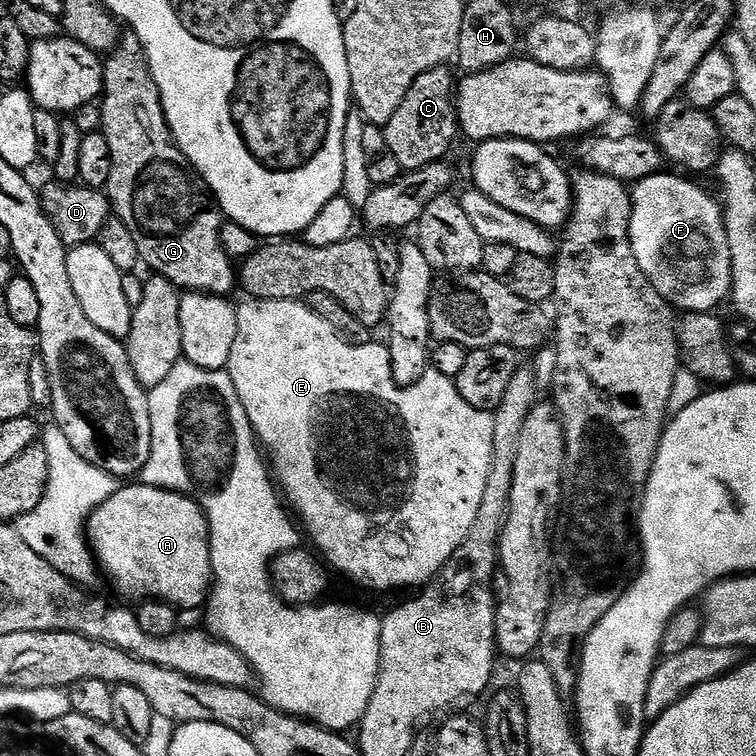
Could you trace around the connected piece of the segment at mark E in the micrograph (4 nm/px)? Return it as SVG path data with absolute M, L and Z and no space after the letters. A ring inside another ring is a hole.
M248 298L245 299L245 301L244 305L240 304L236 309L237 333L234 337L234 346L231 347L226 371L230 374L230 378L234 382L234 390L238 390L238 398L242 398L242 406L246 406L246 414L250 418L252 429L256 432L256 439L262 445L263 451L270 461L270 468L274 473L275 483L278 485L283 499L290 505L290 508L290 503L292 503L293 509L291 508L291 511L295 513L298 520L298 515L300 515L301 521L299 520L299 523L302 525L302 528L302 523L304 523L305 529L303 528L303 531L306 533L306 536L306 531L308 531L309 538L316 543L316 545L314 545L315 551L319 553L333 569L336 567L342 575L349 576L354 583L361 584L364 588L373 588L376 592L388 592L391 588L412 588L411 590L416 590L430 583L431 580L435 580L436 577L440 575L441 570L447 566L448 559L458 550L458 546L462 546L466 534L470 534L470 526L474 526L474 518L478 518L478 506L482 506L482 493L486 491L486 478L490 478L490 462L494 454L493 413L483 412L474 406L470 406L470 402L466 402L466 398L462 398L462 394L457 390L455 379L435 370L424 372L422 378L418 378L418 382L414 382L408 388L400 388L392 377L392 359L390 358L387 347L385 347L383 343L351 344L350 342L346 342L332 329L330 322L318 318L318 314L314 314L314 310L310 310L304 300L253 300Z

